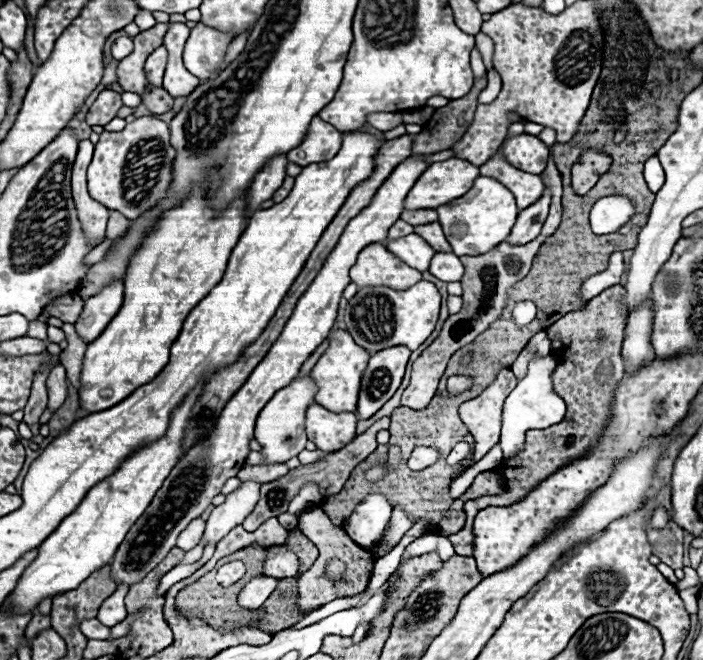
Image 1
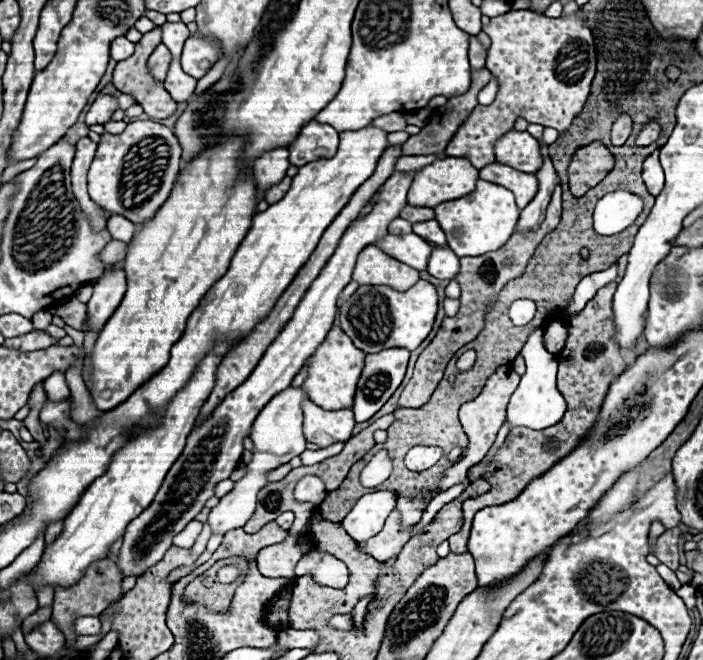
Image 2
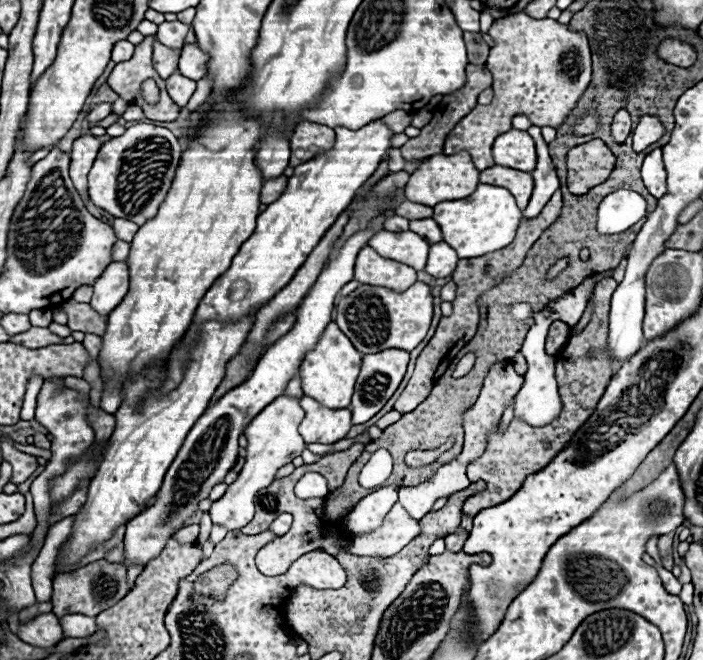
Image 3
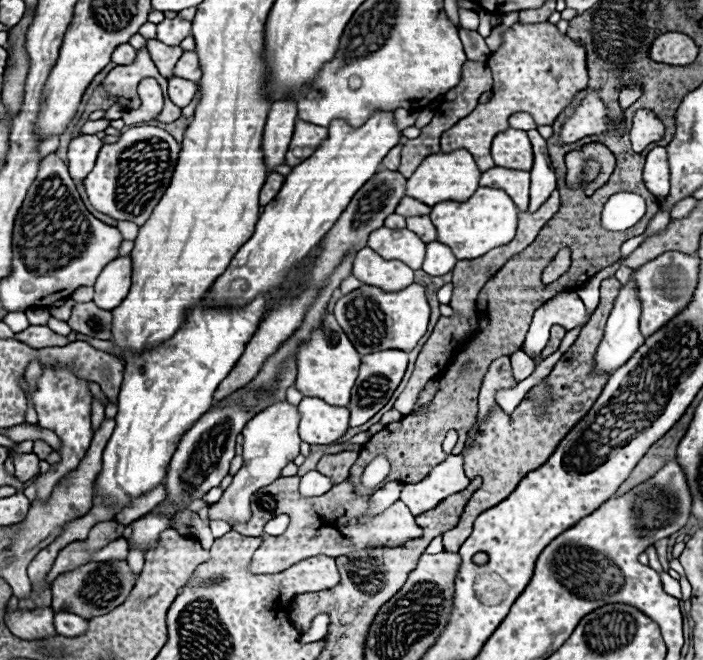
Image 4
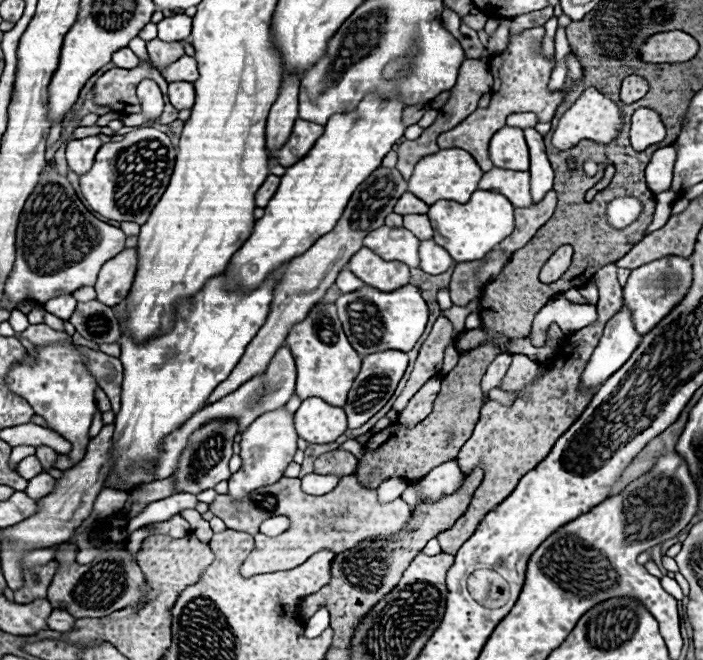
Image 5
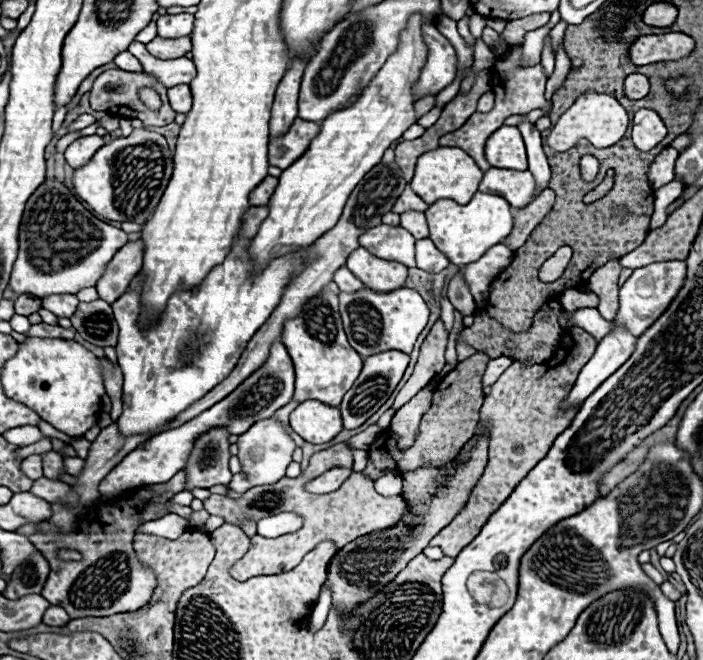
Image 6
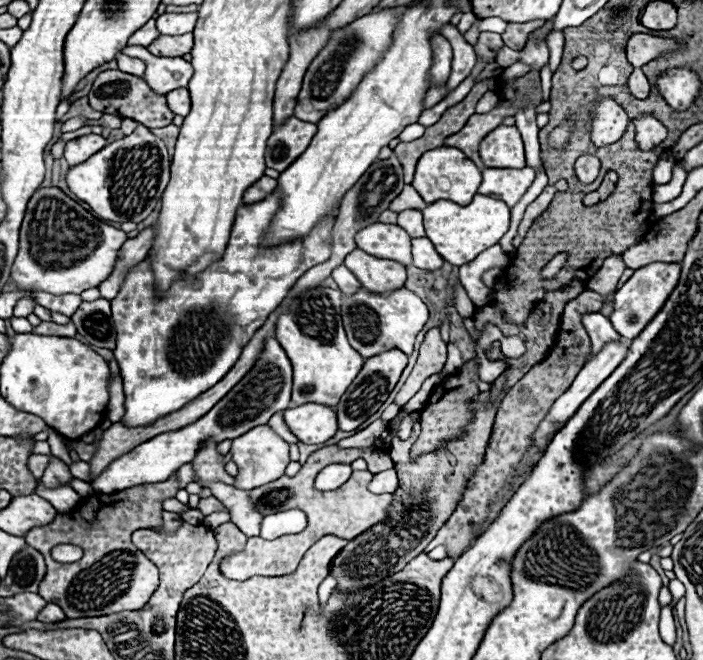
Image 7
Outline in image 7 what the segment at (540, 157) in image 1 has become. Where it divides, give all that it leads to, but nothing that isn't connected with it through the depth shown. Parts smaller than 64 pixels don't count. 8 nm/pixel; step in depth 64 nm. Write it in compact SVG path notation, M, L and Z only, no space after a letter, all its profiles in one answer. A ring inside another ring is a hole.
M498 126L480 142L484 168L522 168L526 166L524 144L516 126Z

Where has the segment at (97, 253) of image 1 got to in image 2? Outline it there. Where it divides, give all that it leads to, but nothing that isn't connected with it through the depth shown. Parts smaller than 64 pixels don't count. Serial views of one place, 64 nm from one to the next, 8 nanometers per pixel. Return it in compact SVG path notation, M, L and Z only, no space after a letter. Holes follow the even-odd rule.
M112 240L112 242L104 248L104 252L102 252L100 258L102 258L106 264L118 264L118 262L124 262L124 258L126 258L126 244Z

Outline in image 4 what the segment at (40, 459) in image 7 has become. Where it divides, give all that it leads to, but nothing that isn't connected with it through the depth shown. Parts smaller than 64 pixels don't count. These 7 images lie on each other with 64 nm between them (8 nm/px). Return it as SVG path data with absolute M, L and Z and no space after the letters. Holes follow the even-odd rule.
M22 454L22 456L16 456L16 460L14 460L14 464L16 464L16 472L14 472L14 476L18 478L18 480L22 480L22 482L26 482L26 480L32 480L34 476L38 476L38 458L34 456L34 454Z

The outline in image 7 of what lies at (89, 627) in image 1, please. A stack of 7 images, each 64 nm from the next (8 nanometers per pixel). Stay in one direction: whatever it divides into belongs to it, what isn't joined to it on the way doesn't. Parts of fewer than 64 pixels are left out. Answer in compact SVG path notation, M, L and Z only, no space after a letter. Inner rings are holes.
M54 604L44 606L42 612L38 614L38 620L40 620L40 622L60 622L60 620L64 620L64 618L66 618L66 616L62 614L60 606L54 606Z

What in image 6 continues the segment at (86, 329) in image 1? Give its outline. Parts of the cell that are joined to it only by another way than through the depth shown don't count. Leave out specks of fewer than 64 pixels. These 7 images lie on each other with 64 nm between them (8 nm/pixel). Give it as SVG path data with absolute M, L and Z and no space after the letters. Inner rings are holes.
M142 240L126 242L116 252L116 256L108 264L104 276L96 284L96 290L98 290L100 298L110 302L110 304L116 302L116 298L126 292L126 288L128 288L130 280L134 278L134 274L140 272L142 260L144 260L144 244L142 244Z

